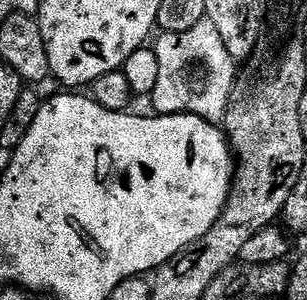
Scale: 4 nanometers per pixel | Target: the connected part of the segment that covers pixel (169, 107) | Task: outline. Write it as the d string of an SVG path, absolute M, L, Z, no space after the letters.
M205 18L193 25L193 29L185 29L185 33L163 33L158 37L160 39L156 38L153 43L157 53L157 89L149 96L150 102L155 102L154 110L161 115L196 115L207 123L222 124L235 84L237 63L232 59L229 49L225 49L225 41L221 41L217 25Z

